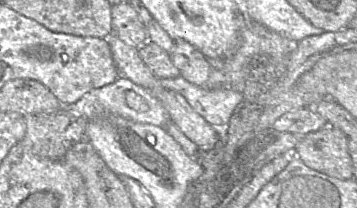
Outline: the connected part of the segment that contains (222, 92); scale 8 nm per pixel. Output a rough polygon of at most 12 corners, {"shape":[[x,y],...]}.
{"shape":[[182,77],[160,79],[214,129],[226,128],[241,92],[204,89]]}

